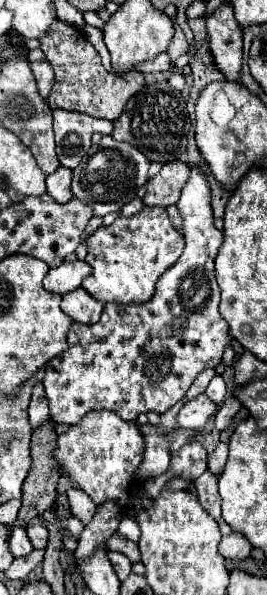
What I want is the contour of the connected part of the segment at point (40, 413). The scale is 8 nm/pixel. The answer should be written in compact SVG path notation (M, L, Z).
M38 382L38 384L34 386L34 390L32 390L32 400L30 400L28 416L30 416L32 428L38 428L42 422L48 420L48 400L46 400L42 382Z

